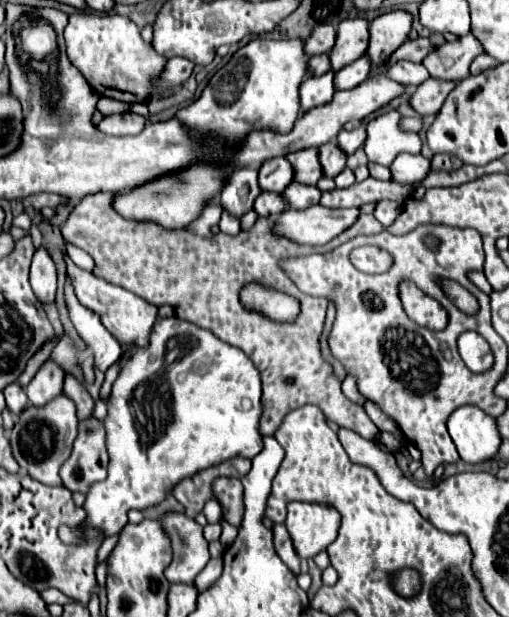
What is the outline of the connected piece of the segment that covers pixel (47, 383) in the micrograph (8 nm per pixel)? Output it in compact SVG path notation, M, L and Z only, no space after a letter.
M48 359L26 387L30 403L46 405L48 401L52 401L56 395L62 393L62 381L64 381L64 371L60 369L60 365L56 365L56 361Z

